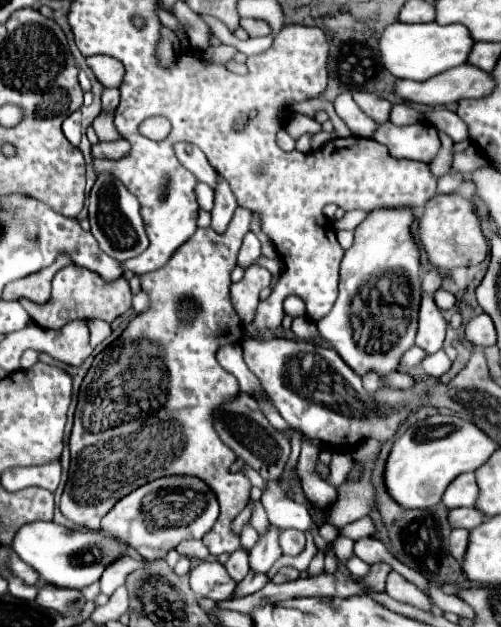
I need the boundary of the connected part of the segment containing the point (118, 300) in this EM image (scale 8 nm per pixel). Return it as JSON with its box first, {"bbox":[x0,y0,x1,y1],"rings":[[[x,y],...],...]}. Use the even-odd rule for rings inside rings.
{"bbox":[20,266,132,330],"rings":[[[66,266],[56,272],[52,280],[52,296],[46,304],[34,304],[26,298],[20,300],[24,310],[30,314],[36,326],[46,328],[46,330],[58,330],[70,320],[106,320],[114,322],[122,314],[126,314],[132,308],[132,292],[128,286],[128,280],[120,276],[118,280],[102,280],[96,272],[90,272],[86,268],[78,266]]]}

